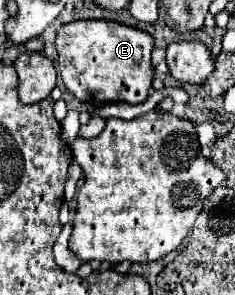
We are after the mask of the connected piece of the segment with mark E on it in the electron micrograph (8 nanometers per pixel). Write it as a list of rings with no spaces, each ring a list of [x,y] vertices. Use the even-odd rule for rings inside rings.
[[[74,21],[68,25],[62,25],[56,35],[56,51],[58,51],[58,71],[66,85],[66,89],[80,101],[102,107],[106,103],[142,103],[148,97],[148,91],[152,87],[154,69],[150,63],[150,53],[154,49],[154,39],[138,31],[134,27],[126,27],[114,21]]]

